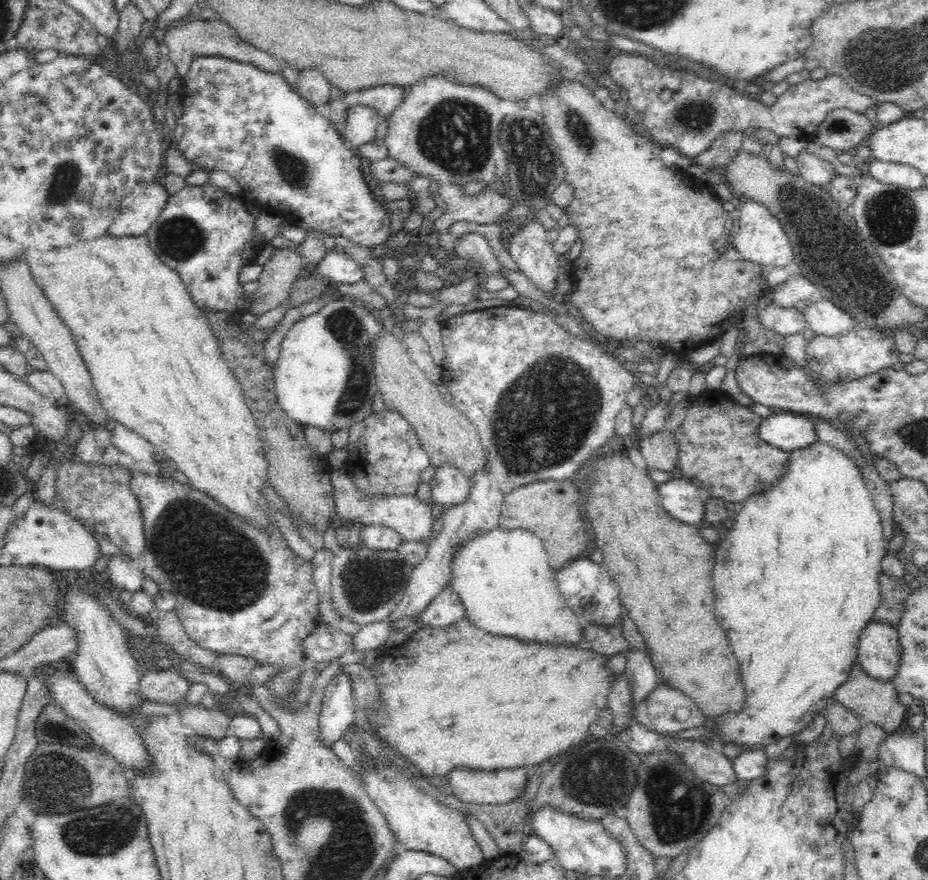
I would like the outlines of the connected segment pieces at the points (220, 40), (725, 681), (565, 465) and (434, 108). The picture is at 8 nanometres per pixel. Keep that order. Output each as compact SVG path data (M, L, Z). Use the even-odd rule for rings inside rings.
M198 7L188 10L182 18L166 28L163 36L166 46L169 48L170 60L176 68L175 76L180 82L184 80L185 74L196 56L223 56L238 62L253 64L266 72L278 72L290 86L297 86L298 71L292 68L286 60L248 44L236 34L236 31L228 23L220 22L220 20L202 20L196 16L196 12L198 12Z
M607 453L606 458L598 460L592 472L590 472L590 488L586 490L586 498L584 498L584 506L586 506L586 516L594 528L596 537L596 544L598 548L604 552L604 562L601 562L602 568L612 576L612 580L618 584L618 588L622 590L619 592L620 601L624 608L625 614L636 622L638 630L642 638L644 638L644 645L646 645L646 652L651 658L652 664L656 670L661 674L661 684L668 685L674 689L682 691L688 698L692 699L707 722L714 724L720 715L732 712L737 713L742 710L745 703L746 694L744 694L744 686L740 682L740 670L738 670L738 660L732 654L732 646L728 642L726 632L720 628L720 624L716 624L716 616L714 616L714 586L710 580L710 572L714 568L715 562L715 547L702 538L700 531L695 525L689 525L682 521L672 518L658 503L658 489L656 484L647 476L647 472L642 472L636 469L636 466L630 461L627 454L613 454Z
M516 304L476 309L451 316L442 323L441 330L445 358L440 367L440 382L448 387L448 398L453 408L476 427L486 453L486 467L483 472L470 477L466 500L445 511L441 532L427 543L429 549L426 558L413 567L402 600L386 618L392 627L390 635L418 621L425 608L448 585L450 564L460 542L464 542L468 536L499 527L506 494L524 484L573 479L586 460L592 460L606 451L606 444L615 435L618 414L626 405L628 394L641 378L634 368L616 356L606 354L601 345L566 332L548 313ZM512 396L522 396L522 400L512 402Z
M426 77L413 85L407 86L402 102L388 116L385 146L388 157L408 167L412 179L428 177L439 186L448 183L465 185L467 182L484 184L485 191L491 184L504 180L506 172L506 154L498 142L498 128L502 122L500 99L494 93L480 85L460 85L446 77Z

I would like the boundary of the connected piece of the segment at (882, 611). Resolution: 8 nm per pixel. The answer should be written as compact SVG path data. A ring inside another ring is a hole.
M878 572L878 584L880 585L880 604L874 611L873 619L896 627L901 622L902 610L904 610L907 596L910 593L907 577L896 578Z

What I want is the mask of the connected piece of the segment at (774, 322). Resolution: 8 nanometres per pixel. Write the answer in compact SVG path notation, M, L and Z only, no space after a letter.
M774 303L759 311L760 328L775 332L776 335L792 336L803 332L807 327L803 311L796 307L778 307Z

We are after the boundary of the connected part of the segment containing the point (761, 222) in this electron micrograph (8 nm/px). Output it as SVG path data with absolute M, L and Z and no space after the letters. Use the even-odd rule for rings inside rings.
M752 200L741 201L738 208L740 211L740 226L733 240L732 254L751 263L762 265L765 269L771 267L792 268L793 246L782 228L782 223L766 207Z

